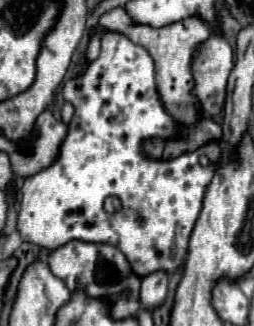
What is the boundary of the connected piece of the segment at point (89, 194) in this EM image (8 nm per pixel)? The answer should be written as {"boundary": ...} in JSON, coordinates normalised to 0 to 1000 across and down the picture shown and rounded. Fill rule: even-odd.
{"boundary":[[[406,104],[390,178],[343,196],[327,233],[256,252],[248,301],[287,319],[295,356],[272,380],[264,423],[240,442],[232,485],[193,515],[98,546],[83,564],[83,638],[67,681],[83,730],[185,767],[256,755],[280,736],[421,742],[484,767],[516,822],[555,853],[610,828],[689,834],[736,785],[744,724],[783,669],[815,571],[831,564],[846,521],[886,497],[862,442],[815,436],[776,460],[673,491],[571,479],[571,429],[689,429],[713,405],[705,374],[650,337],[618,282],[594,166],[563,141],[524,135],[508,117],[484,117],[484,104]],[[421,601],[461,601],[484,638],[453,656],[421,656],[406,644]]]}

